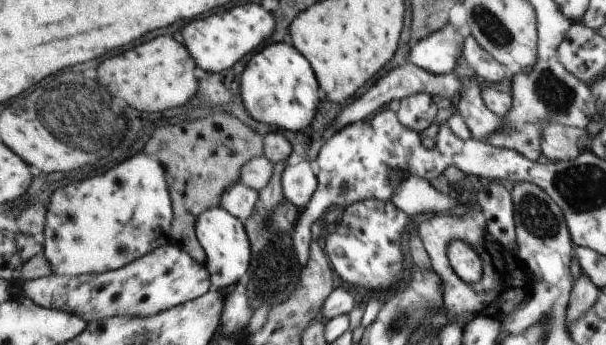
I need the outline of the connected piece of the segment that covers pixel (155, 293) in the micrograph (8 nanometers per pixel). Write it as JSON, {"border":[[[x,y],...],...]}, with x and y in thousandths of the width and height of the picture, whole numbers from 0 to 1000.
{"border":[[[289,701],[277,704],[231,745],[216,765],[178,786],[129,803],[99,794],[58,812],[30,812],[43,861],[74,893],[92,893],[124,907],[144,936],[182,928],[183,919],[251,919],[309,872],[327,867],[348,841],[348,803],[342,771],[323,757]]]}

